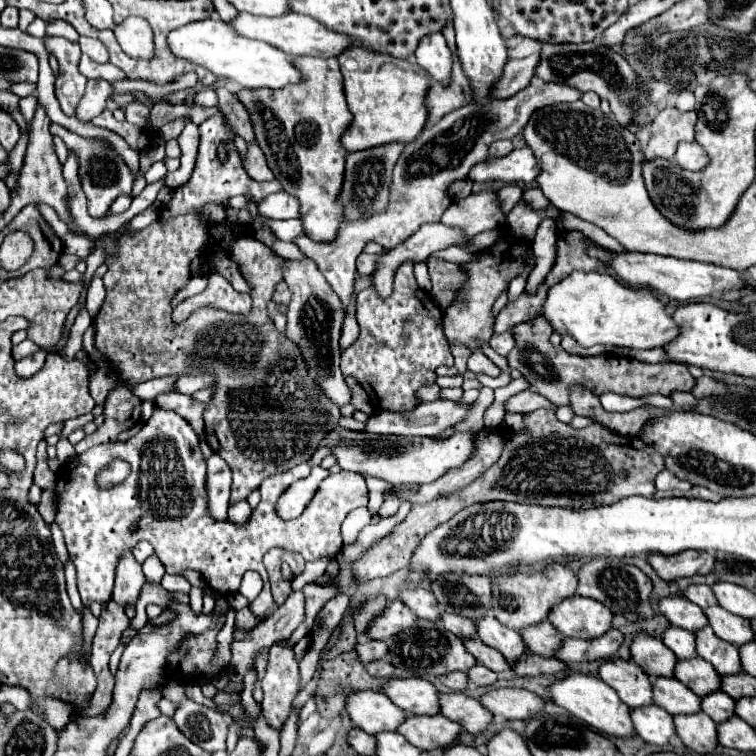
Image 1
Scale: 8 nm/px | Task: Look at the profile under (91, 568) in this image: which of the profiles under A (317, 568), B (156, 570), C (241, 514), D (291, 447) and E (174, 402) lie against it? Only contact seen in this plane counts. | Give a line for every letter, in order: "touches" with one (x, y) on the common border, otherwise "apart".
A: touches (316, 560)
B: touches (160, 562)
C: touches (245, 522)
D: touches (281, 472)
E: touches (182, 418)

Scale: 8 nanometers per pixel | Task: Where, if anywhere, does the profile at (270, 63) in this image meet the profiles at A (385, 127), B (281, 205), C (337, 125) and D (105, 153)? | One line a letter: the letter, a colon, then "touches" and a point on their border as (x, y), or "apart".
A: apart
B: apart
C: touches (290, 83)
D: apart

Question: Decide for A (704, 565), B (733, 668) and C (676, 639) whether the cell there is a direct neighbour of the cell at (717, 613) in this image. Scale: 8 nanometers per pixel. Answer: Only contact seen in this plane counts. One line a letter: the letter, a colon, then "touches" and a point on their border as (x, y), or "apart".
A: apart
B: touches (721, 638)
C: apart

